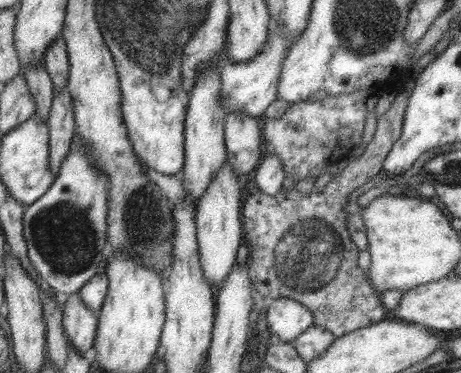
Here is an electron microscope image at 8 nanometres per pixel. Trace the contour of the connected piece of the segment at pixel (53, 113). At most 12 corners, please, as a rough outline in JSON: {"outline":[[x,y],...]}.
{"outline":[[67,88],[54,94],[46,125],[56,177],[77,134]]}

